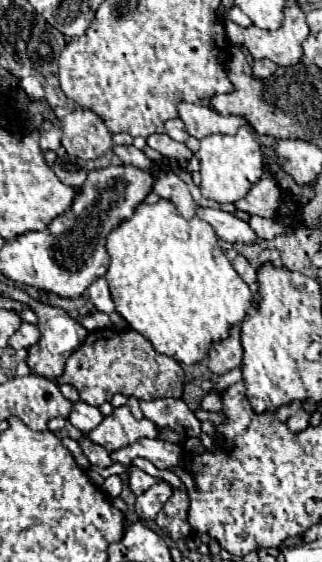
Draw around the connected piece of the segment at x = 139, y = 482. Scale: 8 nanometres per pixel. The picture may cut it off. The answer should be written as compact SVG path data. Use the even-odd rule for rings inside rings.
M130 465L130 469L128 469L128 487L130 487L130 491L132 491L134 495L140 495L140 493L148 491L154 483L158 483L156 477L150 477L150 475L144 473L142 469Z

